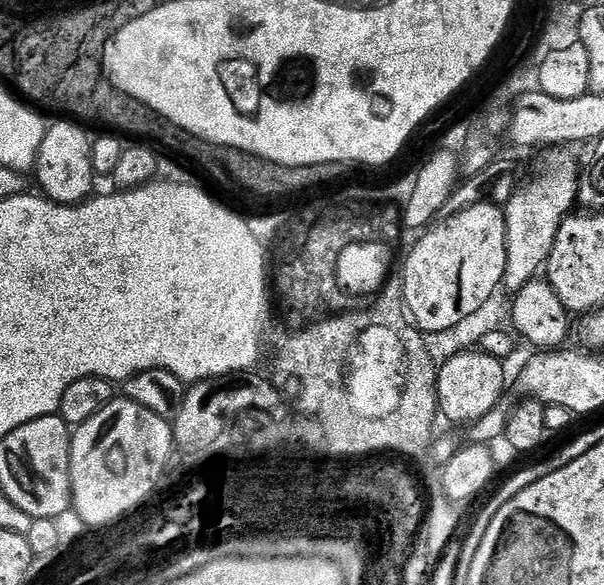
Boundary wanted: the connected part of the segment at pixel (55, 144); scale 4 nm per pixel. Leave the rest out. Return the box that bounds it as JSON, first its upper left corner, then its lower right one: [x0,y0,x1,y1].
[36,118,96,204]

